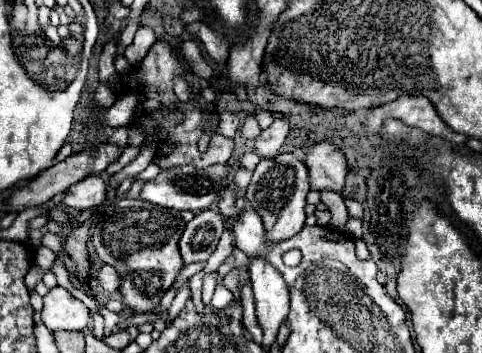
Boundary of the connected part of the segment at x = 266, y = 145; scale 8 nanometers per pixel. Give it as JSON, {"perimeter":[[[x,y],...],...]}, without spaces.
{"perimeter":[[[276,118],[276,120],[272,122],[272,126],[270,126],[268,130],[262,130],[260,136],[256,138],[256,146],[254,146],[256,152],[258,152],[262,158],[274,158],[274,156],[280,152],[282,144],[286,142],[288,130],[290,130],[288,122],[284,122],[282,118]]]}

